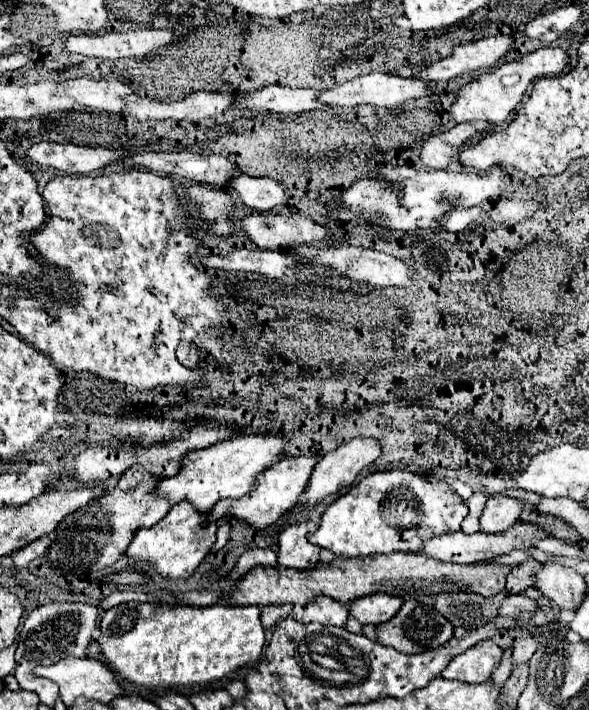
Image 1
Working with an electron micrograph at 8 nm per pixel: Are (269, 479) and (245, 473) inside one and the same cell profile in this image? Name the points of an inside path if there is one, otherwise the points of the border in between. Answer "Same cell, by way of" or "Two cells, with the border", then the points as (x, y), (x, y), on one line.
Two cells, with the border (234, 499), (244, 497), (244, 494), (249, 494), (249, 491), (252, 491), (255, 486), (258, 474), (276, 465), (276, 462), (279, 462), (283, 455)

